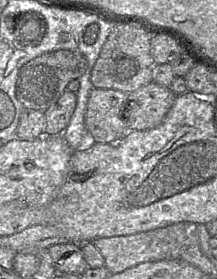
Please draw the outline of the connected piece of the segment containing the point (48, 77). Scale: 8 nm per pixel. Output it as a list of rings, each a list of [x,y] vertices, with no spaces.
[[[62,49],[45,53],[20,69],[16,83],[16,97],[25,109],[45,112],[64,93],[68,83],[79,79],[86,68],[86,58],[78,51]]]

